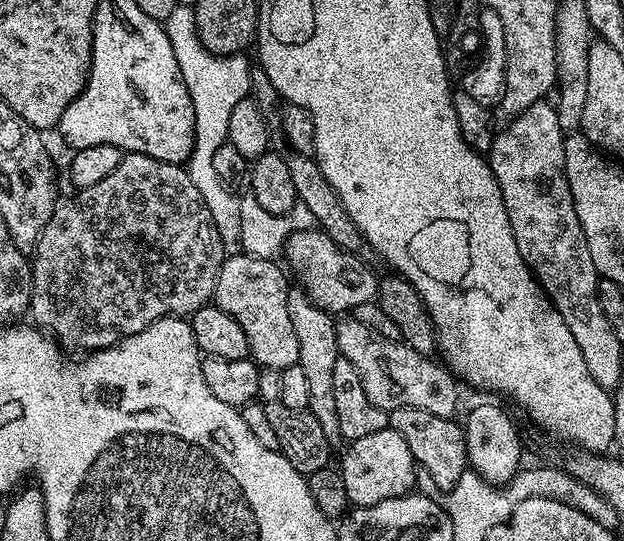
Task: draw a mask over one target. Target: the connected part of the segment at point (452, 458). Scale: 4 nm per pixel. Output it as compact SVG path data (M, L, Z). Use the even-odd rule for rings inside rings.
M406 406L388 411L388 415L388 429L399 432L399 436L407 440L407 448L411 448L413 461L417 463L418 467L427 470L432 485L436 489L439 488L441 492L455 488L455 484L463 476L469 464L462 423L453 418L435 416L426 410Z

